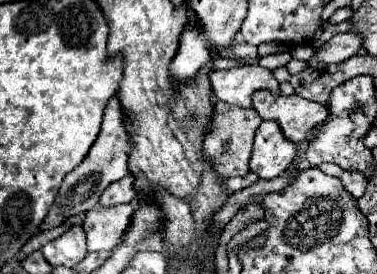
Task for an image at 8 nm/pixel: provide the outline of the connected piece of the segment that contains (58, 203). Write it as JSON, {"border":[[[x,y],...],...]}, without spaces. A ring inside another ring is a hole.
{"border":[[[114,96],[106,110],[104,110],[104,120],[102,120],[102,130],[96,138],[96,142],[92,144],[90,152],[86,154],[86,158],[64,178],[46,218],[42,220],[38,232],[62,226],[68,218],[80,214],[80,212],[88,212],[90,208],[94,208],[98,204],[98,198],[102,196],[102,192],[116,180],[122,180],[124,176],[128,176],[128,166],[126,166],[126,158],[130,154],[130,136],[124,128],[124,120],[122,120],[122,106],[118,102],[118,98]]]}

